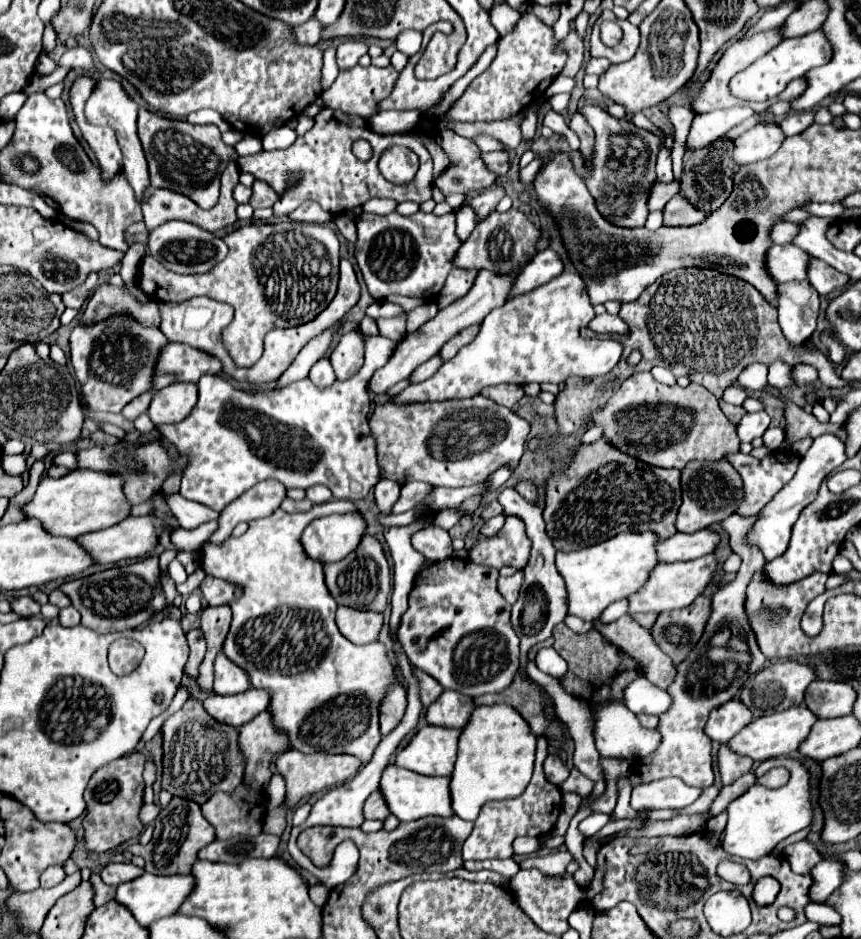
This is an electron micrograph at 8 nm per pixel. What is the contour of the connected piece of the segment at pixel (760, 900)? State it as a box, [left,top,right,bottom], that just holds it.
[752,876,780,906]

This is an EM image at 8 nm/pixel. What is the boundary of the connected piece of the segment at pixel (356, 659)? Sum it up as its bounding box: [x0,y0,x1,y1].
[202,500,398,762]

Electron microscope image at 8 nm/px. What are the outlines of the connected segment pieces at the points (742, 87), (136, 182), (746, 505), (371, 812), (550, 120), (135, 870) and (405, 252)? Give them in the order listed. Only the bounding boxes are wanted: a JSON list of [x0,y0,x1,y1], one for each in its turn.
[[728,30,832,102],[84,80,150,200],[726,450,800,516],[364,792,390,820],[542,110,580,150],[100,862,144,886],[356,212,460,300]]

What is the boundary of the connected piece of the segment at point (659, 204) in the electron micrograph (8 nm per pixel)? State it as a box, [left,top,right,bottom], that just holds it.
[650,178,680,210]

